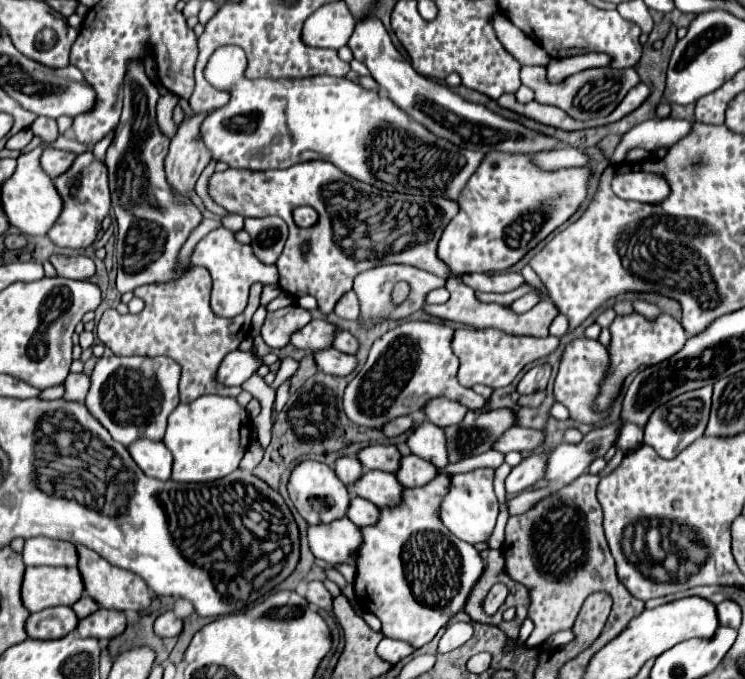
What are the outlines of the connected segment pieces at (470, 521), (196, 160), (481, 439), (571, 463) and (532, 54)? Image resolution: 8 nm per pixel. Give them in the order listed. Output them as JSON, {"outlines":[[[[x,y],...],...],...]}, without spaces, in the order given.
{"outlines":[[[[475,468],[471,472],[455,474],[451,478],[451,492],[441,504],[441,520],[443,524],[461,540],[469,544],[487,542],[493,534],[499,504],[493,492],[493,468]]],[[[205,114],[191,116],[189,120],[183,120],[177,134],[171,140],[169,154],[165,158],[165,172],[169,186],[175,194],[189,198],[189,194],[195,190],[195,182],[205,170],[205,166],[211,162],[211,154],[207,152],[201,136],[199,126],[203,122]]],[[[511,408],[469,410],[459,426],[445,428],[449,460],[459,462],[491,450],[511,426],[517,426],[517,414]]],[[[619,422],[593,430],[577,446],[571,446],[567,442],[559,444],[547,458],[543,480],[563,482],[563,486],[571,484],[575,478],[587,472],[589,464],[597,456],[605,456],[605,452],[609,450],[609,446],[613,446],[617,438],[617,428],[619,428]]],[[[503,14],[493,16],[493,27],[501,44],[523,64],[523,66],[547,66],[549,56],[525,36],[517,26],[513,26]]]]}

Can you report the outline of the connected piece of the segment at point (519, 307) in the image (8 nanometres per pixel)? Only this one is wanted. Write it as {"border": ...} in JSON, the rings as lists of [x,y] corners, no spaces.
{"border":[[[527,294],[527,296],[519,298],[519,300],[515,300],[515,302],[511,304],[511,310],[513,310],[515,314],[523,314],[523,312],[531,310],[531,308],[533,308],[537,302],[539,302],[537,294]]]}

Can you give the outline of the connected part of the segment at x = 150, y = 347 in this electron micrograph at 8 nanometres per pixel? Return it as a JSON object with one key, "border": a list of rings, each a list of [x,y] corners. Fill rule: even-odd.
{"border":[[[189,266],[183,276],[165,282],[149,284],[135,290],[135,296],[145,300],[145,308],[139,314],[117,314],[107,310],[97,326],[99,340],[109,346],[117,356],[169,356],[181,366],[179,398],[181,402],[193,402],[205,394],[217,394],[236,398],[241,387],[226,387],[215,382],[215,372],[221,360],[239,348],[249,338],[251,316],[259,308],[261,284],[251,286],[249,304],[241,316],[221,318],[209,306],[211,274],[207,268]]]}

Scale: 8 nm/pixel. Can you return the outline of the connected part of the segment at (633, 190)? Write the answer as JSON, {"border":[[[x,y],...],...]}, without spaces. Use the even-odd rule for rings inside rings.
{"border":[[[633,170],[633,172],[615,172],[611,188],[619,198],[637,200],[637,202],[661,202],[669,196],[669,182],[663,174]]]}

